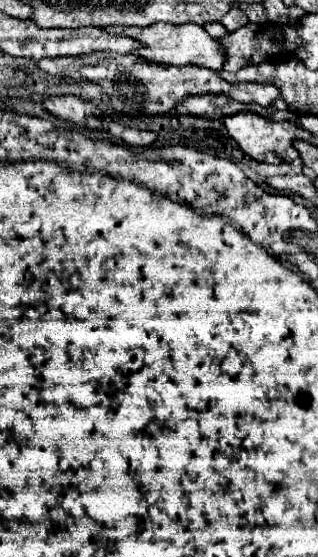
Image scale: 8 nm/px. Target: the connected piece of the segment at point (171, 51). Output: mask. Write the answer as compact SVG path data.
M154 23L134 31L136 39L142 41L146 47L136 51L136 55L142 55L150 61L158 61L158 63L168 63L168 65L200 65L200 67L208 67L208 69L216 69L220 71L224 61L226 61L226 49L220 45L220 41L212 39L202 25L196 23L182 23L182 25L174 25L174 23Z

